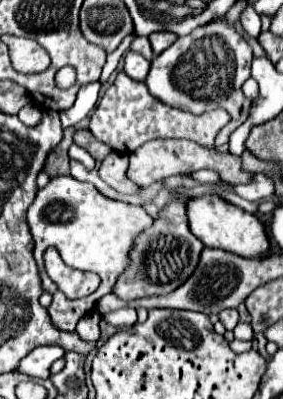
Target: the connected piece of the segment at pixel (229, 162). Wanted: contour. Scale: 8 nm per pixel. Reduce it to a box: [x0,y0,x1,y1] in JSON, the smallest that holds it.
[128,139,252,187]

